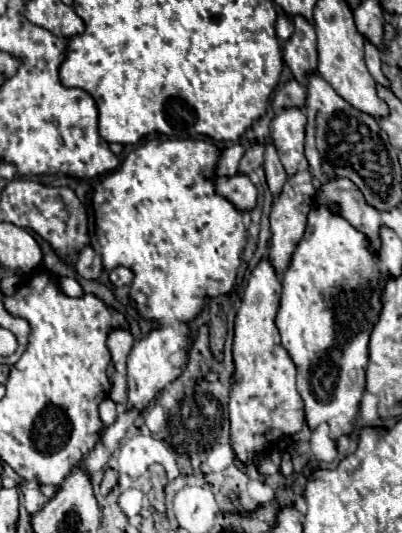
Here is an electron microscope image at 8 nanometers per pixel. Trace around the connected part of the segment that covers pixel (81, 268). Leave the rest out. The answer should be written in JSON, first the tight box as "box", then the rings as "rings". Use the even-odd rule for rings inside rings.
{"box":[74,245,104,280],"rings":[[[87,245],[81,250],[74,266],[76,266],[76,272],[86,280],[98,280],[98,276],[104,270],[101,257],[91,245]]]}

